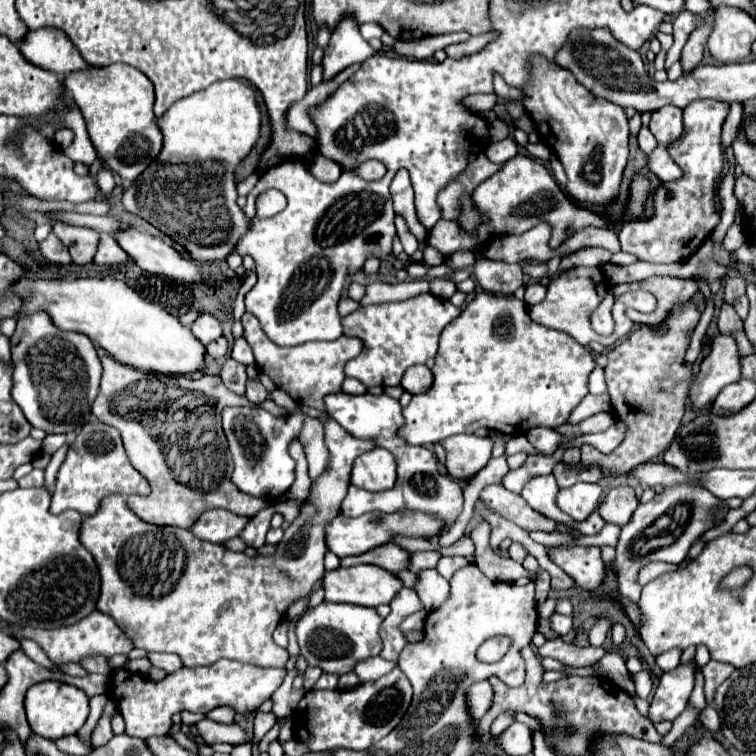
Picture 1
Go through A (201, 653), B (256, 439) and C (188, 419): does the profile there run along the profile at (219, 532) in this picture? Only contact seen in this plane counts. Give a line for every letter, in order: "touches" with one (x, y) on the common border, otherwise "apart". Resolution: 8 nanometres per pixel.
A: touches (204, 539)
B: apart
C: touches (220, 507)

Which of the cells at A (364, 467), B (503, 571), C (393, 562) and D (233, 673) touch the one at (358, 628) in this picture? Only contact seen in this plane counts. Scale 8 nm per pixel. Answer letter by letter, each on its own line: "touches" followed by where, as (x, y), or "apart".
A: apart
B: apart
C: apart
D: apart

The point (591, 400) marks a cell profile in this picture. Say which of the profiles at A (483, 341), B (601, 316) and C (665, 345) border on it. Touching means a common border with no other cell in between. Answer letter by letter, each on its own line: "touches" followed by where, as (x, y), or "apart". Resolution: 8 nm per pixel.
A: touches (576, 406)
B: apart
C: touches (611, 400)

